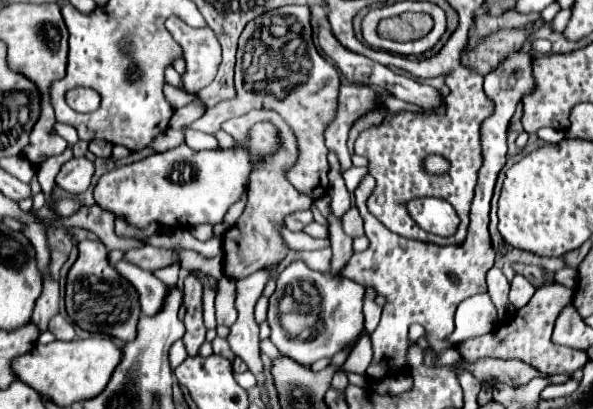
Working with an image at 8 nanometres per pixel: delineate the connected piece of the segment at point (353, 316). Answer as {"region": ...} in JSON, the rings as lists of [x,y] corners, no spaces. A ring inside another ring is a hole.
{"region":[[[294,261],[292,265],[288,265],[276,279],[276,291],[270,297],[270,307],[268,307],[268,325],[272,329],[270,341],[280,349],[282,355],[300,361],[300,365],[312,365],[318,359],[332,359],[338,351],[346,349],[348,345],[352,345],[360,333],[364,331],[364,315],[362,315],[362,301],[364,301],[364,287],[358,285],[356,281],[350,281],[346,277],[336,277],[330,273],[320,273],[320,271],[312,271],[306,263],[302,261]],[[294,281],[310,281],[316,285],[316,289],[320,291],[320,321],[322,321],[322,331],[318,337],[308,339],[308,341],[300,341],[300,339],[292,339],[288,337],[286,331],[282,331],[282,325],[278,321],[278,299],[285,294],[288,285],[292,285]]]}

